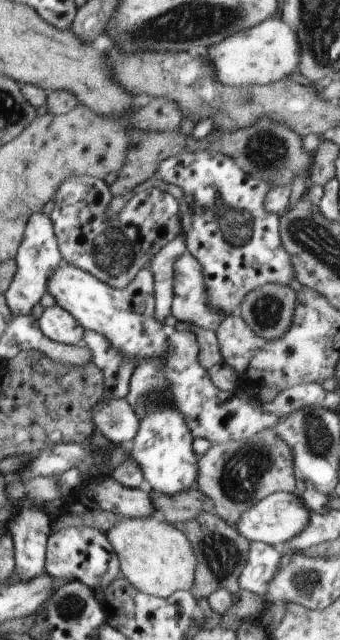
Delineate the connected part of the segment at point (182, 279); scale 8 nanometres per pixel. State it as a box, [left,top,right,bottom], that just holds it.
[171,250,229,331]

